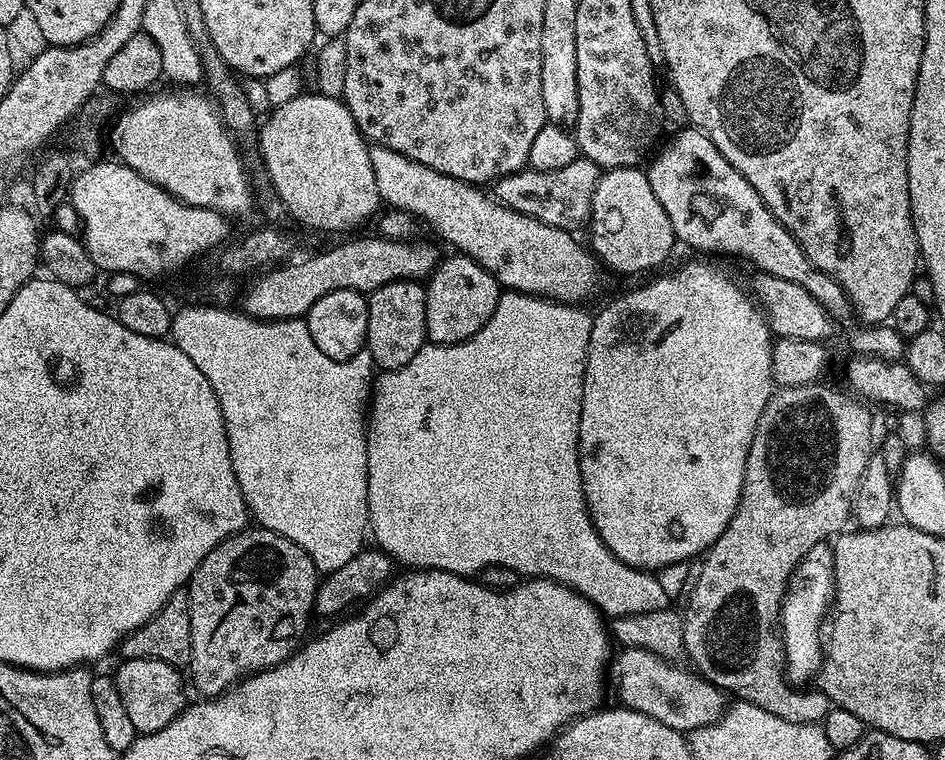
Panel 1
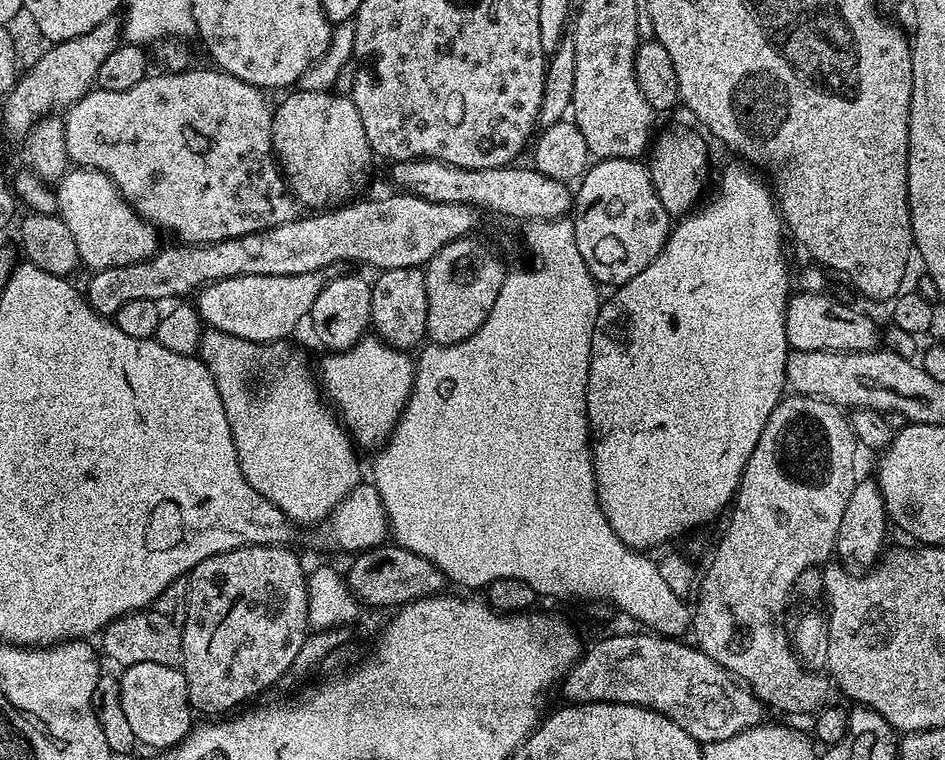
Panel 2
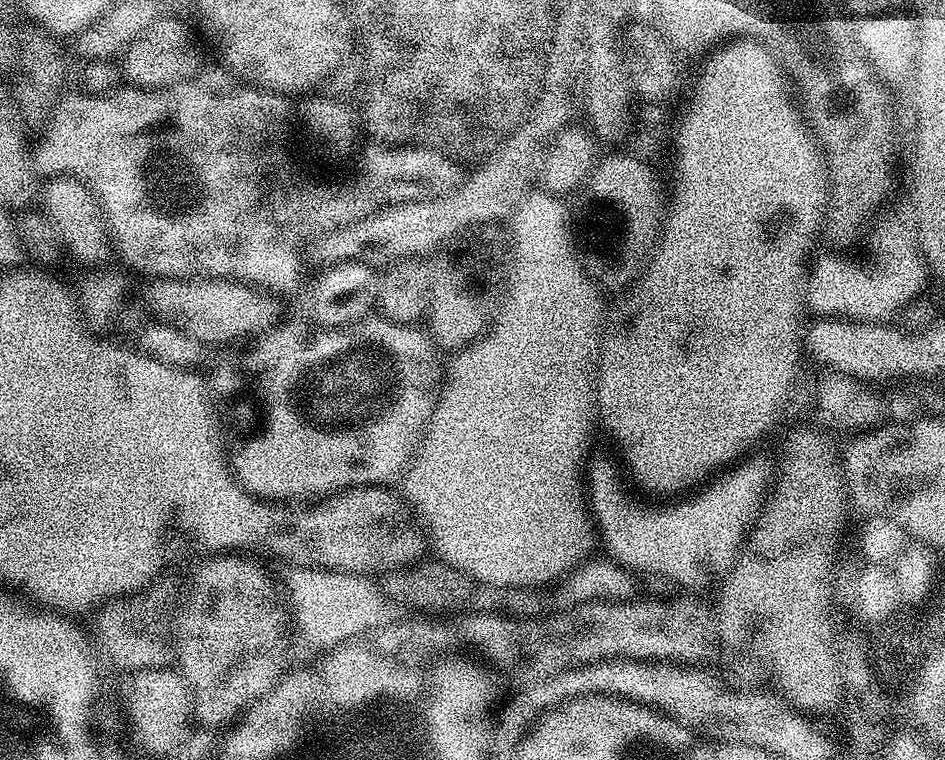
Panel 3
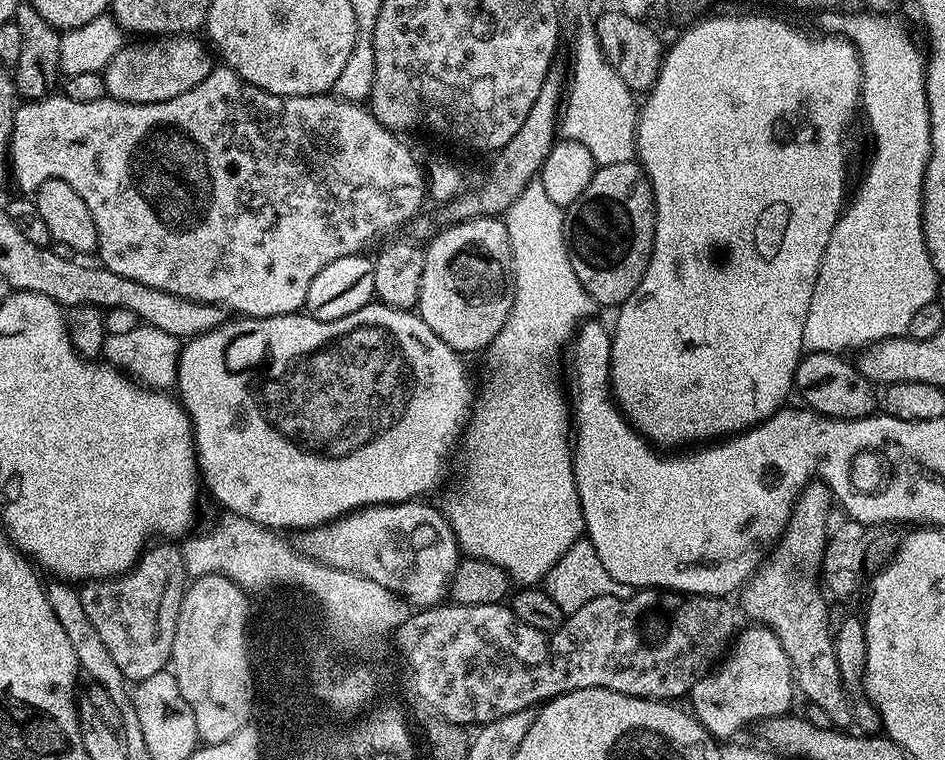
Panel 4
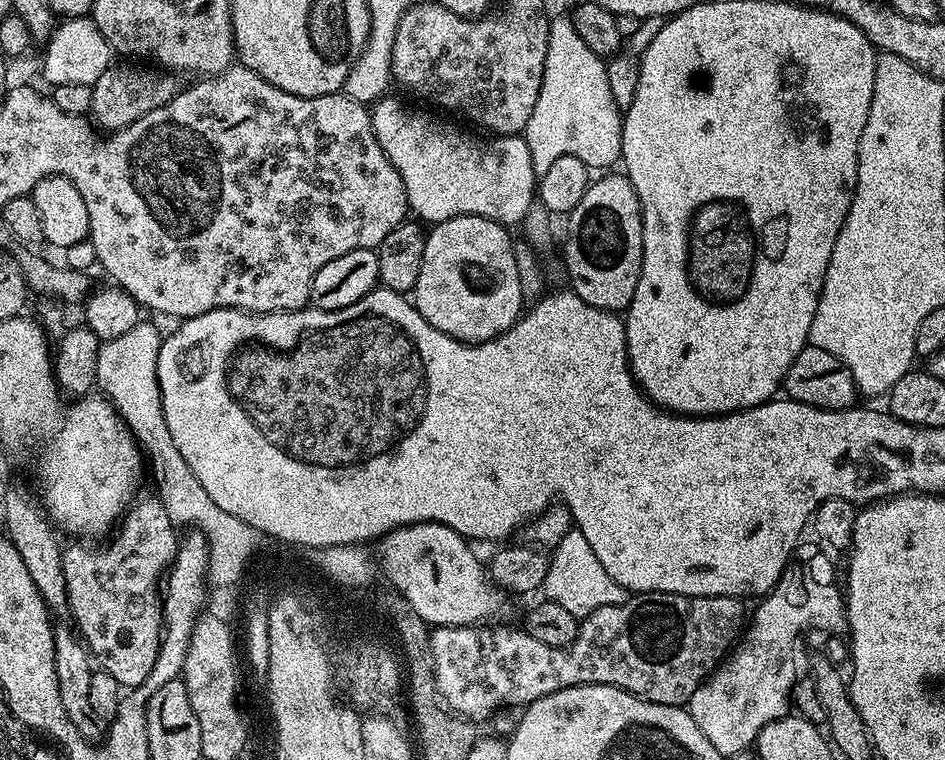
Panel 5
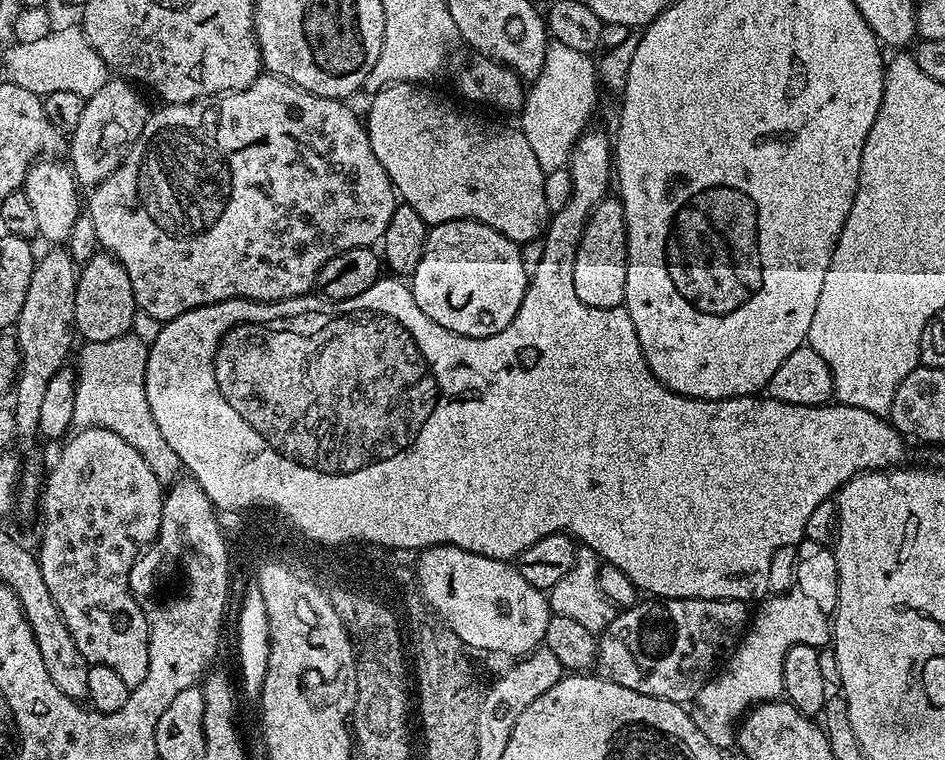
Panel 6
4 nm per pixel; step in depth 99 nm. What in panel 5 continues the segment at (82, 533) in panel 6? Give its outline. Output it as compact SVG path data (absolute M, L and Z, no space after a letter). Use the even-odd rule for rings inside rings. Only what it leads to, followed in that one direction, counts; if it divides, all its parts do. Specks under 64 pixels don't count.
M149 494L148 497L137 499L135 503L129 507L119 521L118 527L115 529L114 535L107 541L109 542L105 548L91 548L88 542L72 542L72 545L65 547L61 554L61 560L64 563L64 572L66 580L66 594L68 595L68 611L70 619L72 618L75 631L78 633L80 640L84 642L89 653L94 657L95 663L106 673L111 674L121 689L132 690L139 689L142 682L146 682L146 678L150 674L150 670L154 670L154 662L158 659L158 650L160 649L160 638L164 635L164 605L162 603L162 577L172 566L172 559L176 557L178 547L177 525L170 522L170 518L166 514L166 506L160 501L159 496Z

